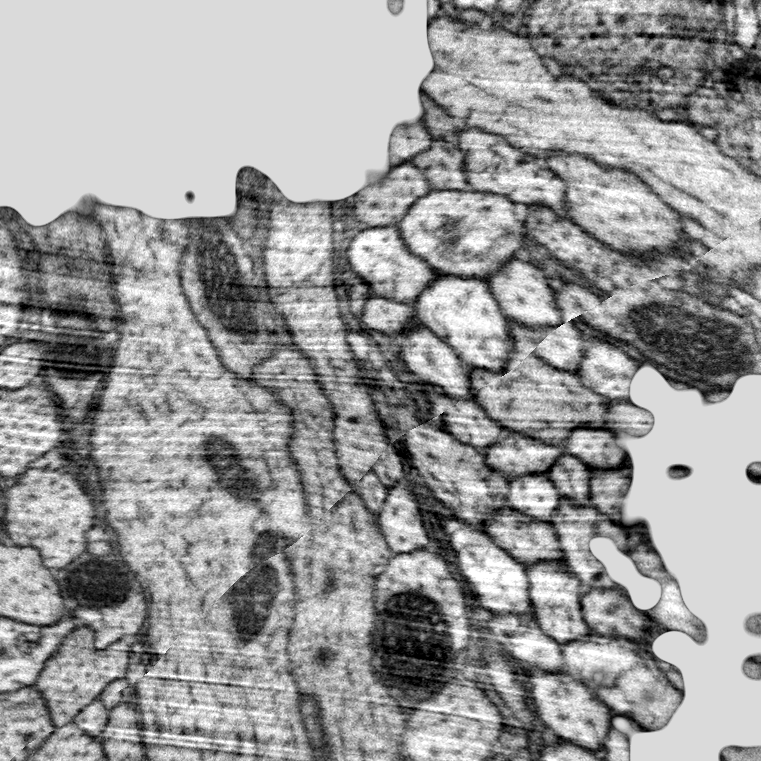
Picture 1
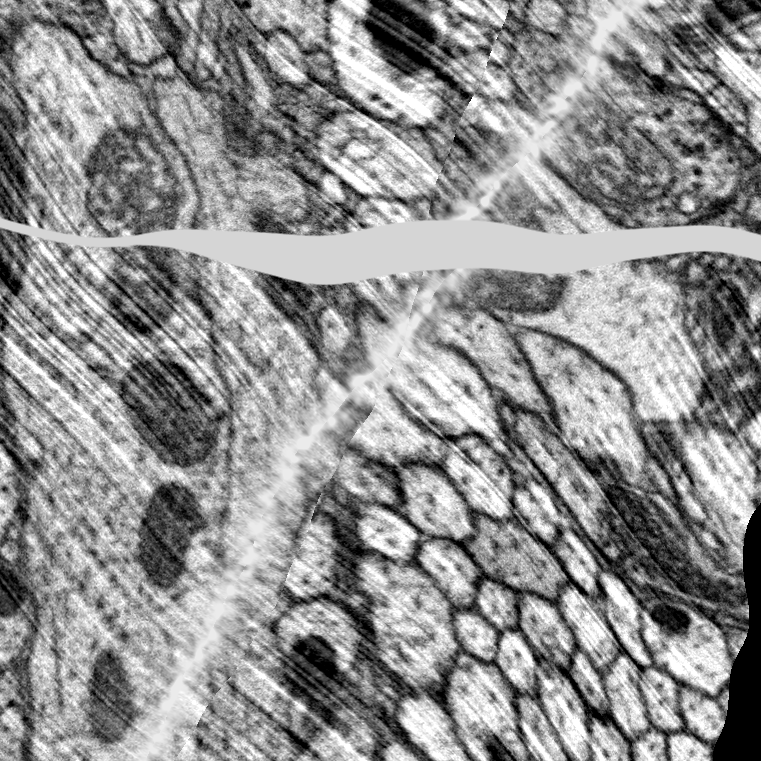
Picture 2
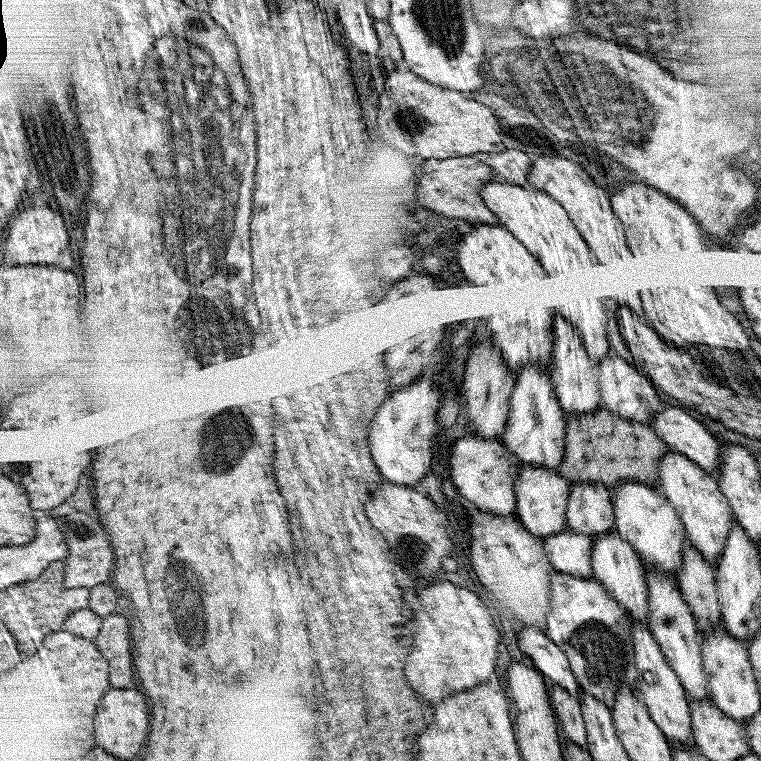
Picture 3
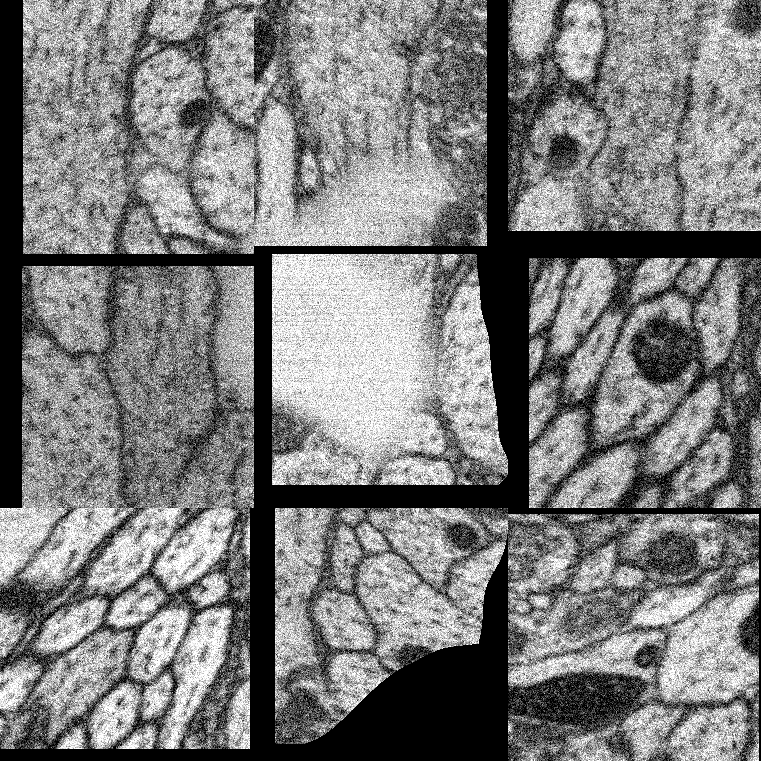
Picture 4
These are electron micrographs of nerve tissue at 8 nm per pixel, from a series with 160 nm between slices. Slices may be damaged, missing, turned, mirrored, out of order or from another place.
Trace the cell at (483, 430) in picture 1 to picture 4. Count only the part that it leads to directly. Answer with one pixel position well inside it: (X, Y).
(156, 697)

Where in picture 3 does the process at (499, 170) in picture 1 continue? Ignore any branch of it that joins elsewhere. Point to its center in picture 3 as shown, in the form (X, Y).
(588, 210)

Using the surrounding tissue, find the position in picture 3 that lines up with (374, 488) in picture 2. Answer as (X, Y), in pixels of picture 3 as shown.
(481, 355)

